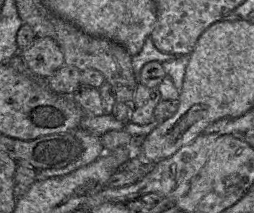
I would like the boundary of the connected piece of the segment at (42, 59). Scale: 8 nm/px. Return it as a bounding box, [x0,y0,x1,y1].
[18,37,65,80]

